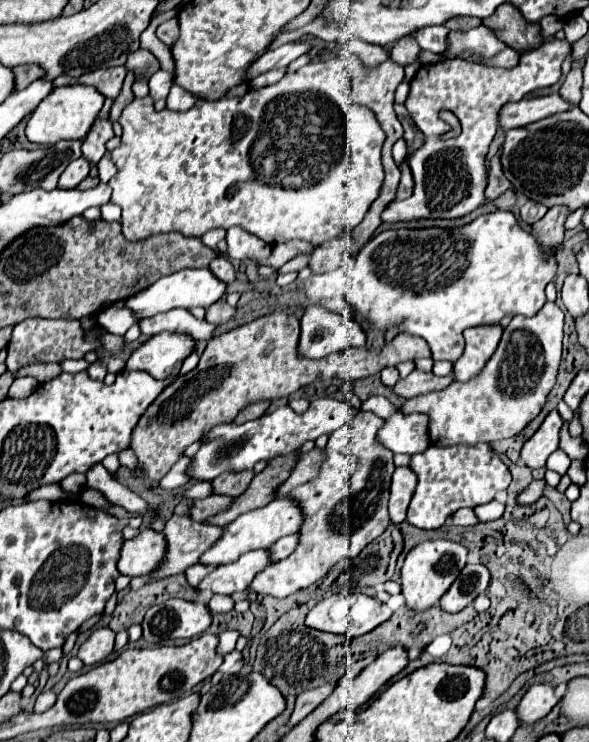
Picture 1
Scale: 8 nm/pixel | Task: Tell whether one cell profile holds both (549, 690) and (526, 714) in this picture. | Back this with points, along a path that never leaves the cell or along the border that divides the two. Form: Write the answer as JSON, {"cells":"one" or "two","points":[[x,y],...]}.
{"cells":"one","points":[[538,700]]}

